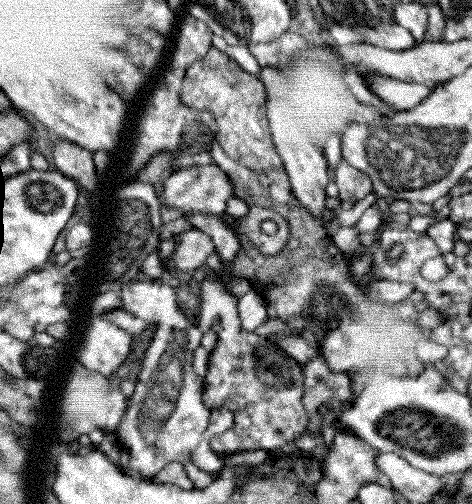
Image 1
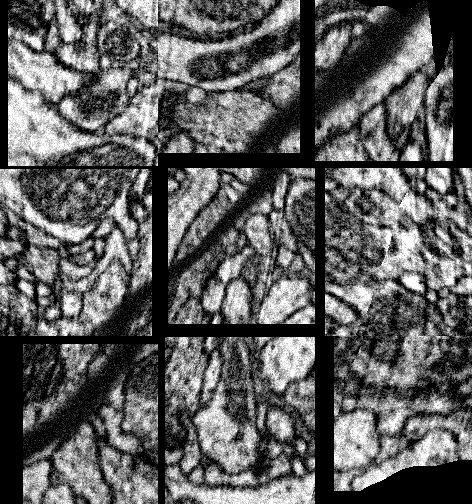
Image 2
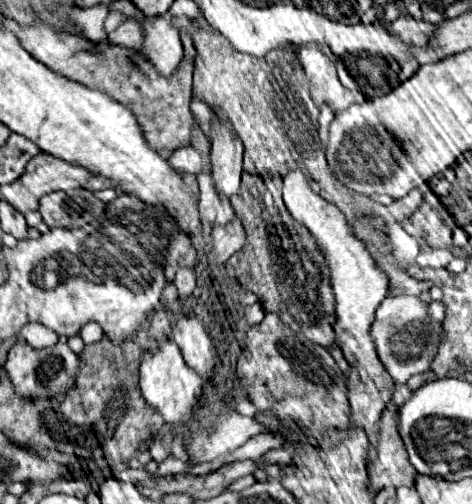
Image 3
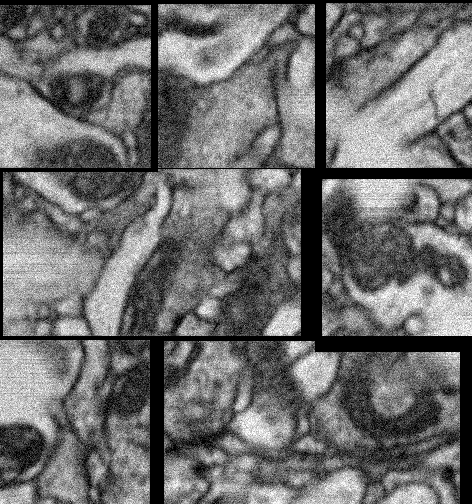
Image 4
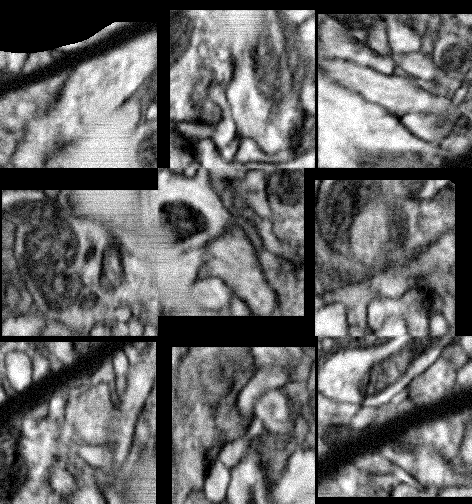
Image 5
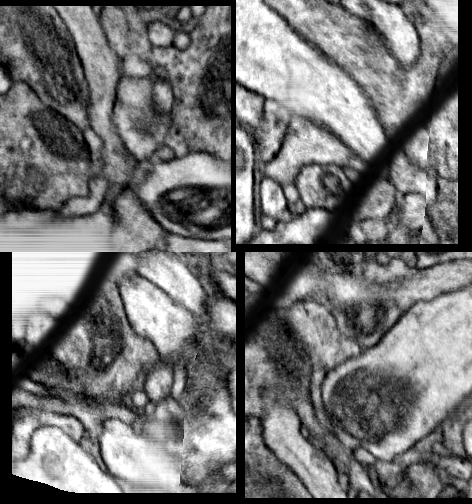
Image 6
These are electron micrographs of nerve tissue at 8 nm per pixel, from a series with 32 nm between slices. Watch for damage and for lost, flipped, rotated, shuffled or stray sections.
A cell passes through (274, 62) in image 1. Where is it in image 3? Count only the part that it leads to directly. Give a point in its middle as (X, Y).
(325, 87)

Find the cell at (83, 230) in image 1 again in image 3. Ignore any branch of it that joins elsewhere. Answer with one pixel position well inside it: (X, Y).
(12, 222)

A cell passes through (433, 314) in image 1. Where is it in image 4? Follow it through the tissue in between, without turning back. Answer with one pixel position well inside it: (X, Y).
(42, 330)

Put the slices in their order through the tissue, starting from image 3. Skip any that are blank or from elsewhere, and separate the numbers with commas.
3, 4, 6, 2, 5, 1

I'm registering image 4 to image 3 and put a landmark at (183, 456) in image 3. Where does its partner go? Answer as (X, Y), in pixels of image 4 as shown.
(295, 438)

